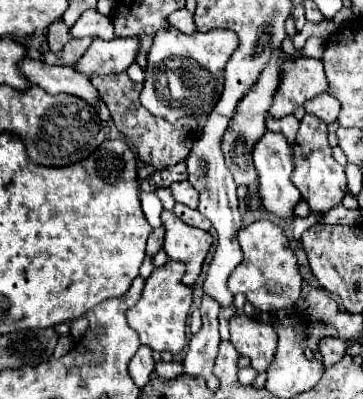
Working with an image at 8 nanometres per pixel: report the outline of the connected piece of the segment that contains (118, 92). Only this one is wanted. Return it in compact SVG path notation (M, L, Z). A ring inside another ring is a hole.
M126 72L112 74L112 76L92 74L90 82L94 84L94 88L100 92L102 100L106 102L116 128L128 138L128 142L132 144L132 148L136 150L138 158L144 164L150 164L150 166L162 170L166 166L174 166L174 164L186 160L186 156L190 154L190 148L194 146L194 142L198 138L198 124L194 118L180 118L178 122L170 124L170 122L150 114L138 100L142 84L132 82Z

